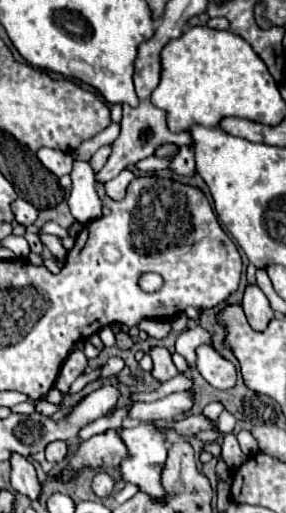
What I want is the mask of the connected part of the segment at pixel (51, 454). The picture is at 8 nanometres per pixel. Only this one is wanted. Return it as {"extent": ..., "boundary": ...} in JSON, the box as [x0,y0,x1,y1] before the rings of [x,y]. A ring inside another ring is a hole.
{"extent":[45,442,67,462],"boundary":[[[51,442],[47,448],[45,448],[45,456],[49,462],[61,462],[65,456],[67,456],[67,442]]]}

